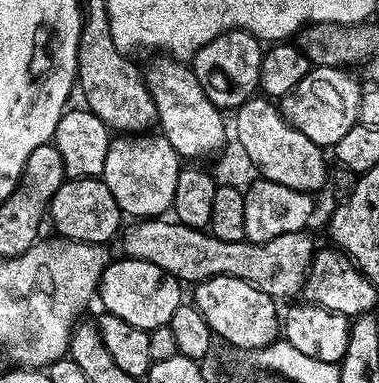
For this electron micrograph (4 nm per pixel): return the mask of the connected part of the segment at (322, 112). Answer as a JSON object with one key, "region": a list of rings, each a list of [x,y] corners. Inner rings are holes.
{"region":[[[314,67],[293,92],[289,92],[281,99],[281,109],[283,119],[292,126],[297,128],[313,144],[324,148],[333,148],[353,128],[359,120],[359,105],[363,90],[355,78],[350,78],[348,71],[337,67]]]}

